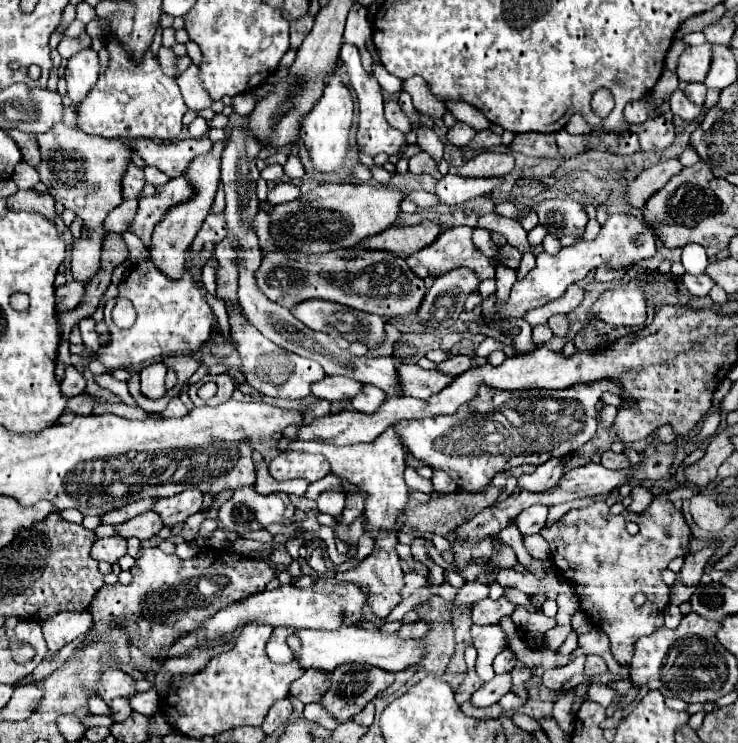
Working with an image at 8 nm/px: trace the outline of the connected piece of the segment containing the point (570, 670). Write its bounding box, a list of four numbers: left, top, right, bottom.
[542,656,584,690]

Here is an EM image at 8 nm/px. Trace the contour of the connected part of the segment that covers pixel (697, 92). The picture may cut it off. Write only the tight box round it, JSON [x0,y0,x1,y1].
[684,84,708,104]

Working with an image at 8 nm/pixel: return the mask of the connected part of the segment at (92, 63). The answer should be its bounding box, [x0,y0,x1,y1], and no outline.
[66,48,100,104]

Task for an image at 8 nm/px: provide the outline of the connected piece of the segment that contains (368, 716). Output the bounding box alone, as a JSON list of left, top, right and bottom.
[352,702,374,726]

